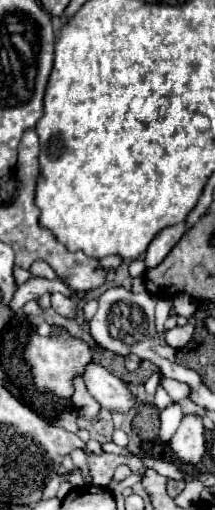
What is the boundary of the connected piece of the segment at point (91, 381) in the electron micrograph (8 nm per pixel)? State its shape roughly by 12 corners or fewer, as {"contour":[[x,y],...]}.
{"contour":[[97,361],[83,373],[87,391],[109,411],[129,411],[125,383]]}

